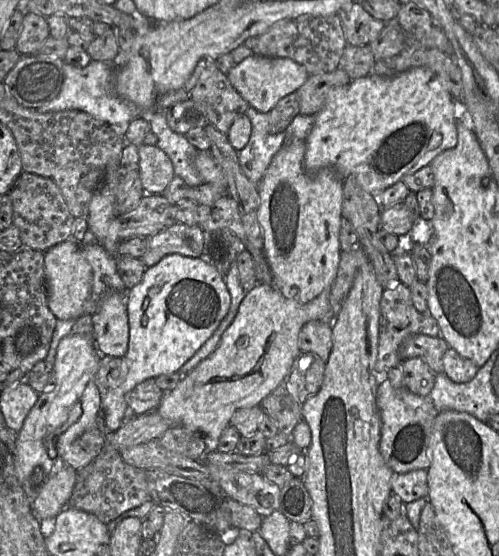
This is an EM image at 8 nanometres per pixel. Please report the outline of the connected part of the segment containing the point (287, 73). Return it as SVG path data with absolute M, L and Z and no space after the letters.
M252 55L227 74L235 90L256 110L268 113L285 96L297 91L309 78L304 66L290 58Z

